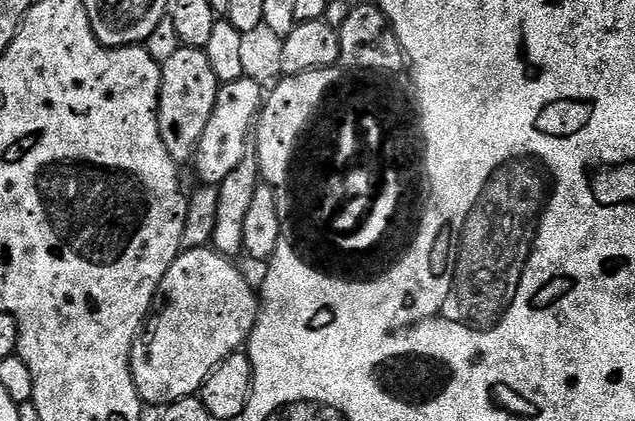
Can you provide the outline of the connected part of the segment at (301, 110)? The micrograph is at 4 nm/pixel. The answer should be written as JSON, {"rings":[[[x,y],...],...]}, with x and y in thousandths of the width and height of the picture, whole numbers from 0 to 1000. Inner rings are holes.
{"rings":[[[528,159],[502,162],[493,169],[471,171],[468,178],[449,178],[433,211],[422,219],[416,249],[403,280],[402,309],[398,316],[398,359],[406,368],[408,413],[413,432],[424,442],[436,439],[443,444],[446,463],[446,439],[449,439],[449,397],[458,368],[461,342],[474,333],[480,316],[477,287],[496,254],[499,235],[506,221],[531,188]]]}

